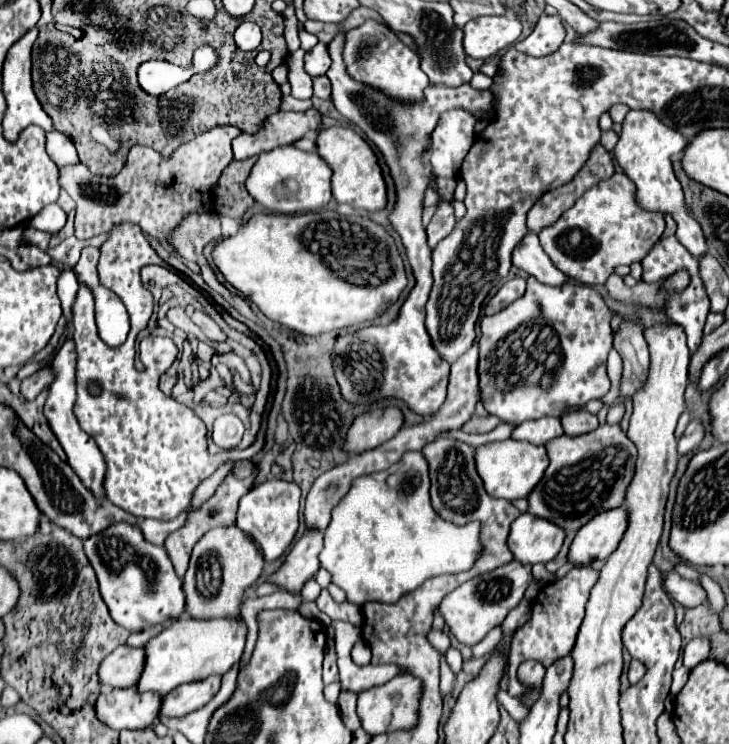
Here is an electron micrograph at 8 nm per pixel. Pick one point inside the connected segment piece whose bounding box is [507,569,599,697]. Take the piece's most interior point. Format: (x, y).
(556, 613)

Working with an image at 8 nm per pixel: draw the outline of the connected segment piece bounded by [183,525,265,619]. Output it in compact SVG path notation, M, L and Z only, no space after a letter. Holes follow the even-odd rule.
M231 525L231 527L221 527L221 529L211 529L209 533L205 533L201 537L201 541L195 545L195 549L192 550L191 558L189 561L189 567L183 578L183 591L186 597L185 613L189 613L191 617L197 617L197 619L213 619L213 617L237 617L239 615L239 605L243 601L243 595L245 595L245 589L257 581L257 577L261 575L263 571L263 565L265 565L265 559L263 559L263 553L261 549L257 547L257 543L247 535L247 533L241 533L241 529L237 529L237 525ZM215 553L217 561L221 563L221 571L223 571L223 577L221 577L221 587L217 591L217 595L213 597L203 597L197 589L197 583L195 583L195 573L199 569L199 557L203 555L211 555Z

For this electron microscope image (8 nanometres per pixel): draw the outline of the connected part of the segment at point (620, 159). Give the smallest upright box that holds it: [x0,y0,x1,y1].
[613,109,707,259]

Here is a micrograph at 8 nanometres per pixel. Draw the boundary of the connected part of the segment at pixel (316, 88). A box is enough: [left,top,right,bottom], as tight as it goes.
[313,77,331,99]

